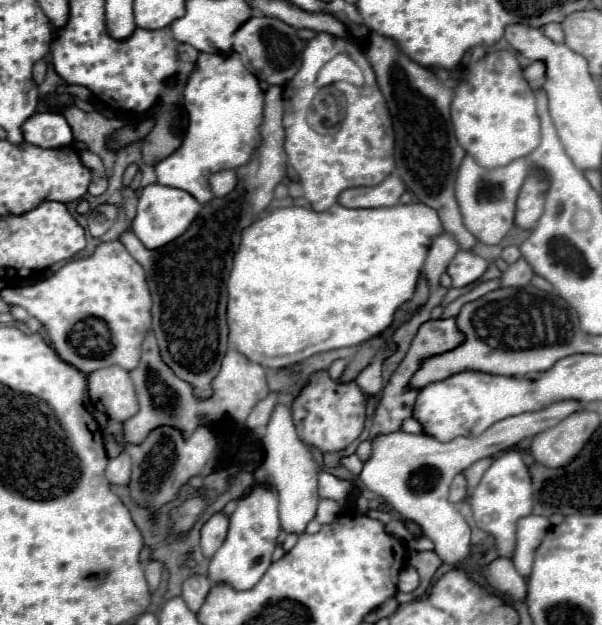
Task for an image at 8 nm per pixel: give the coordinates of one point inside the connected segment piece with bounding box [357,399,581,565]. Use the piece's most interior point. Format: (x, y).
(412, 473)

